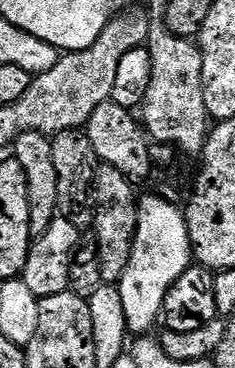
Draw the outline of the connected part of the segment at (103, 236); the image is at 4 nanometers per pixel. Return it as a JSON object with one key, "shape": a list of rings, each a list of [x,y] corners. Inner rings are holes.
{"shape":[[[106,165],[96,166],[95,185],[93,188],[94,202],[103,203],[95,215],[95,232],[93,238],[99,244],[99,268],[103,274],[104,284],[118,284],[129,265],[131,250],[135,244],[135,230],[139,224],[137,194],[132,180],[126,179],[117,169]]]}

